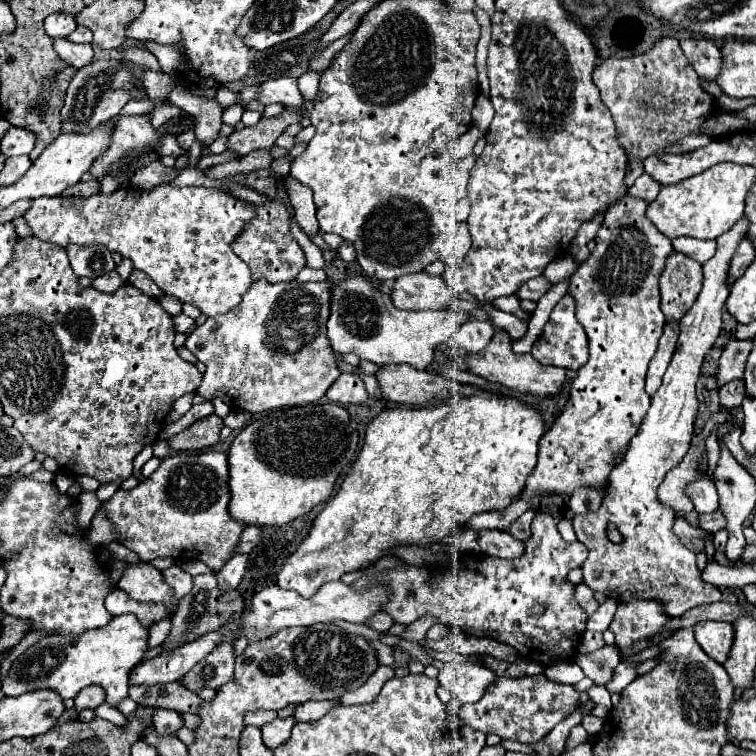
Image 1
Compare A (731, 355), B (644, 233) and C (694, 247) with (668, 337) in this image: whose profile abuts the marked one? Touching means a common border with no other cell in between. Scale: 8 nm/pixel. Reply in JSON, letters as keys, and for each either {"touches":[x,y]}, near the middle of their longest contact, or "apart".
{"A":"apart","B":{"touches":[651,359]},"C":"apart"}

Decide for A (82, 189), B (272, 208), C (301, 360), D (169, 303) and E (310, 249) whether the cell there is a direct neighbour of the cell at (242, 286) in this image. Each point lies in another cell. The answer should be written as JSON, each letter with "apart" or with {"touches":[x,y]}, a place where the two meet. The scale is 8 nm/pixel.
{"A":{"touches":[80,196]},"B":{"touches":[236,254]},"C":{"touches":[235,305]},"D":{"touches":[175,296]},"E":"apart"}

